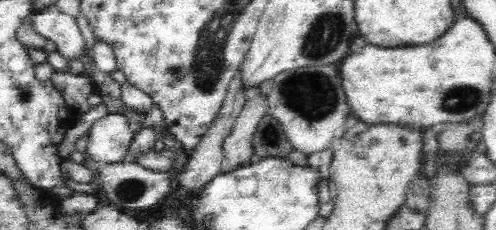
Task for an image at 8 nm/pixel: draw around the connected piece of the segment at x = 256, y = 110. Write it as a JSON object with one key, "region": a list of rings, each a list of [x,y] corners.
{"region":[[[263,95],[245,102],[228,137],[223,141],[224,155],[221,163],[223,172],[232,171],[255,159],[252,145],[253,135],[262,115],[268,109],[269,104],[266,96]]]}

